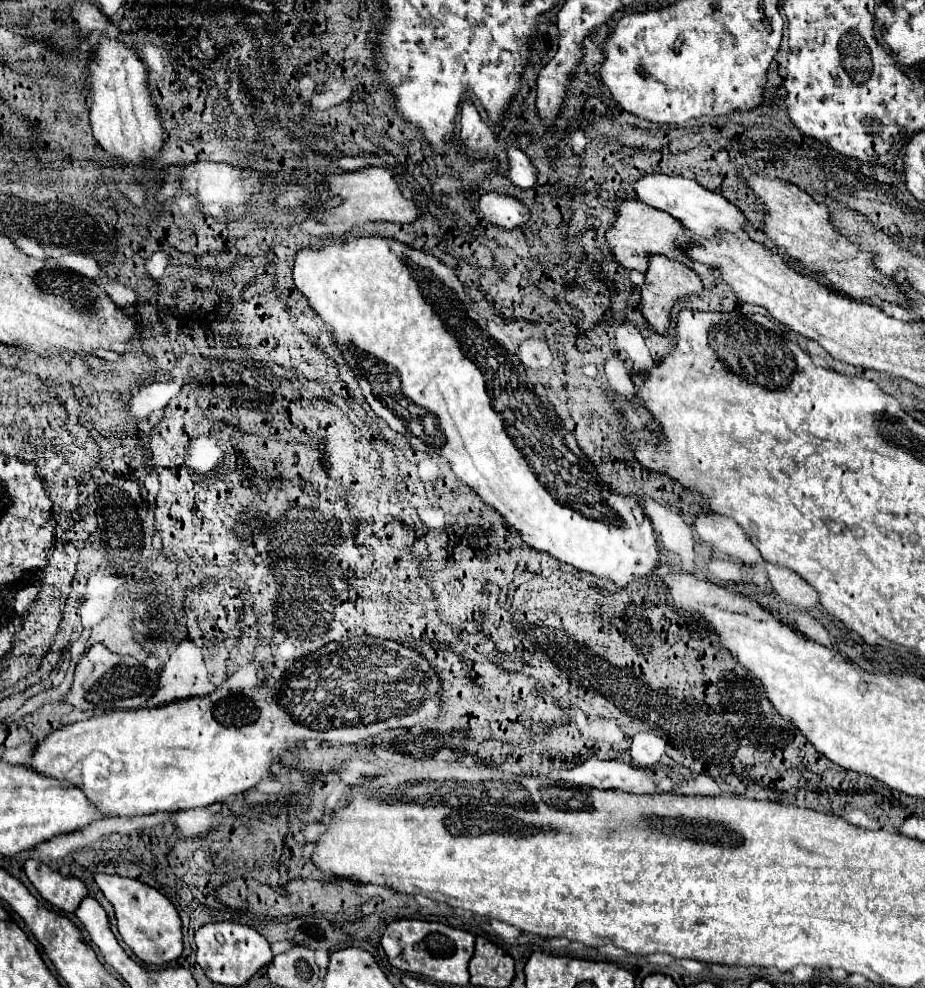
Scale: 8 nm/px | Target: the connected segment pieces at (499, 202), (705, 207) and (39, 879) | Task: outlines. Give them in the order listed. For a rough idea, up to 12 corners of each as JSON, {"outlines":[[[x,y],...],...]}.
{"outlines":[[[483,194],[483,216],[506,230],[527,222],[529,210],[511,196]],[[645,174],[633,192],[695,236],[745,230],[743,214],[695,180]],[[39,860],[25,872],[55,908],[75,912],[87,886]]]}

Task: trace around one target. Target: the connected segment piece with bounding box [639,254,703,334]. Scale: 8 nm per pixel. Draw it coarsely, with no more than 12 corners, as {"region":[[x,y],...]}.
{"region":[[649,256],[639,308],[667,334],[679,298],[703,290],[699,276],[673,258]]}

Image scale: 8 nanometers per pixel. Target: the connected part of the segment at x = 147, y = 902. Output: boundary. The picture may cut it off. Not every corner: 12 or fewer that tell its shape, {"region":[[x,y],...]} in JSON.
{"region":[[97,874],[123,942],[145,964],[183,952],[181,918],[159,890]]}

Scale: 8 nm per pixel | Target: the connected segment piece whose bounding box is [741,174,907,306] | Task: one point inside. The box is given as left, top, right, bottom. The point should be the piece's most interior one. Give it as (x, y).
(800, 227)

